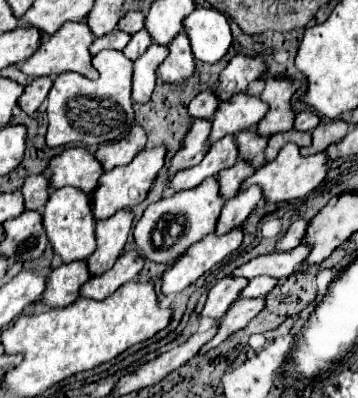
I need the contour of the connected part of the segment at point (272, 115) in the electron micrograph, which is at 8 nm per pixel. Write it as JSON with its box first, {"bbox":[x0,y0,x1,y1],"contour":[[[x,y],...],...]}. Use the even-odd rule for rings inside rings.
{"bbox":[258,78,300,136],"contour":[[[266,78],[266,88],[262,92],[262,100],[270,106],[268,114],[258,122],[258,130],[262,136],[272,136],[276,132],[290,130],[294,124],[292,96],[300,88],[300,82],[288,78]]]}

